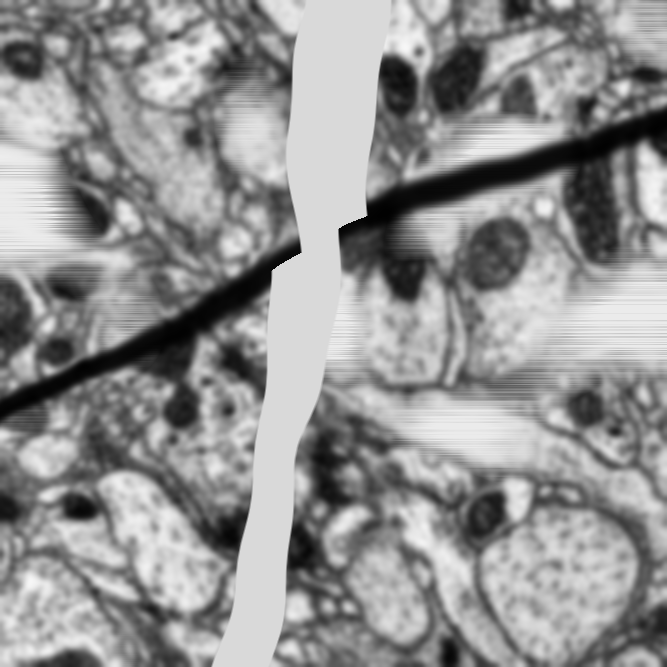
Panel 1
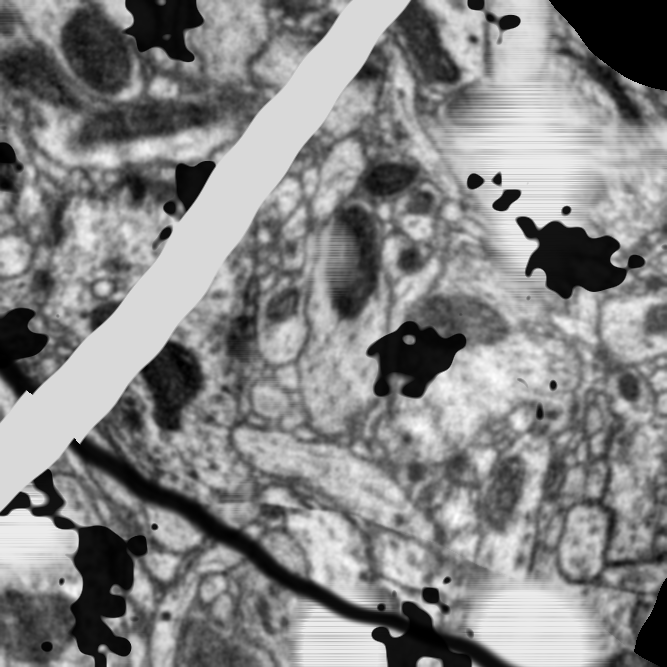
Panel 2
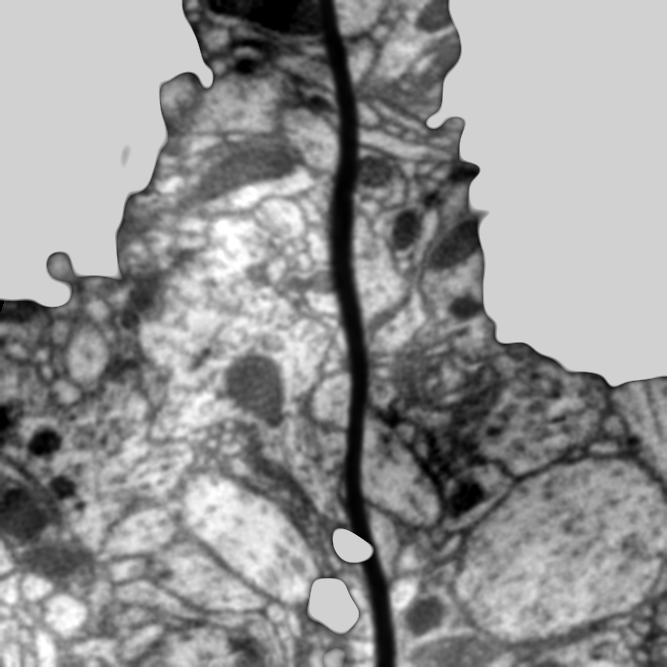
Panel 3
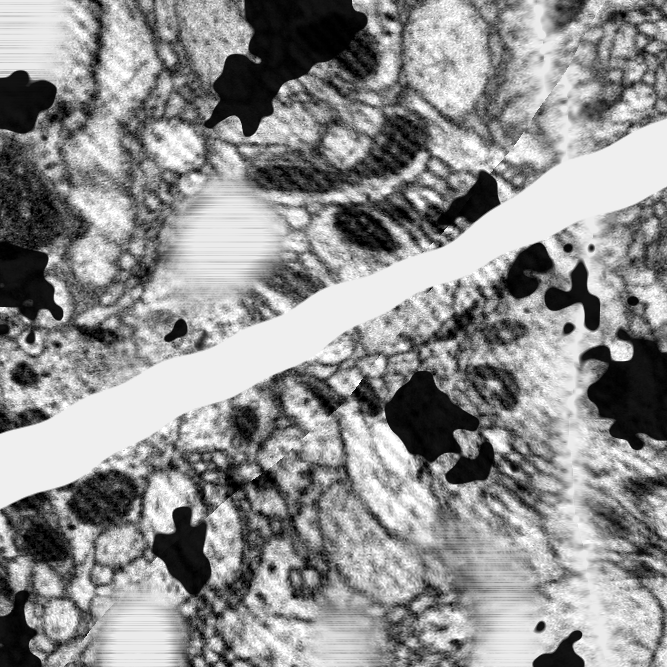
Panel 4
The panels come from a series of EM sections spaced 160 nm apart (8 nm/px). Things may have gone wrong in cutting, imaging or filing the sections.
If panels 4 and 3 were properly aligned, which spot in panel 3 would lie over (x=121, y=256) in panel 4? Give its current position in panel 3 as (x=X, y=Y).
(x=132, y=258)

